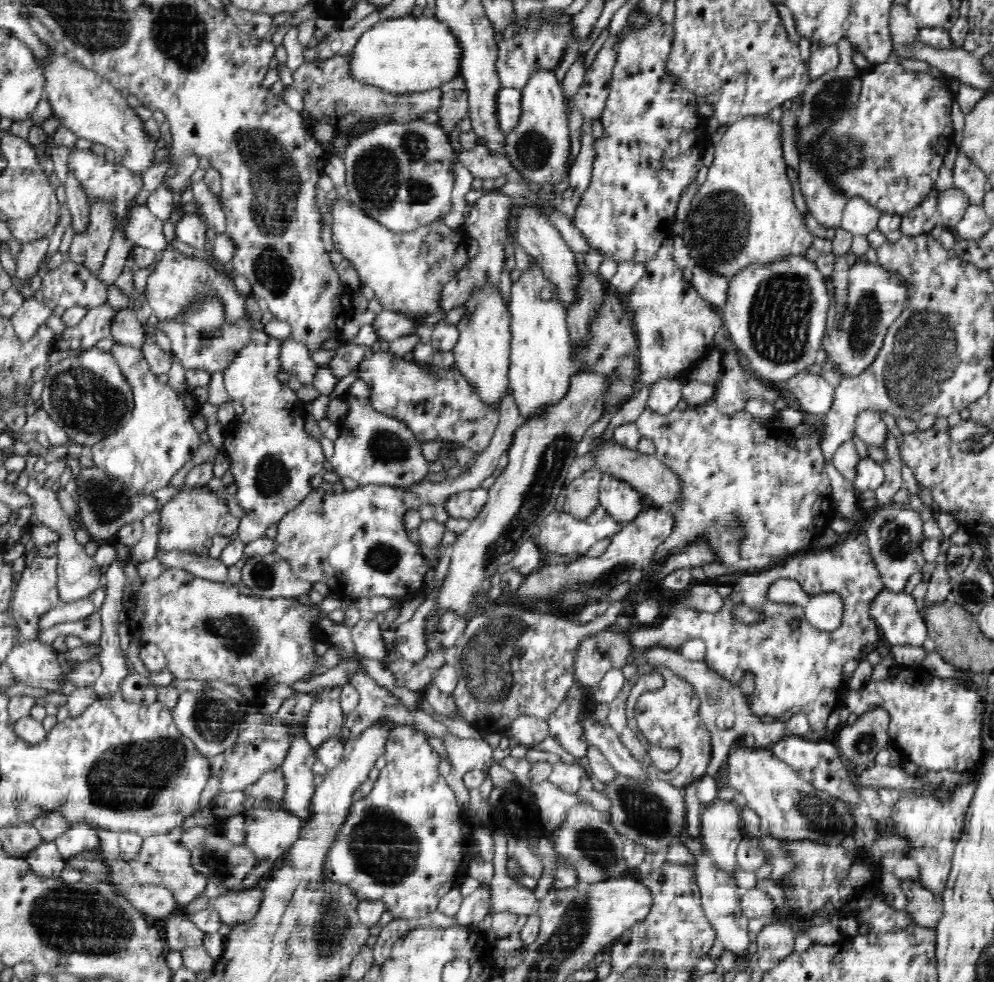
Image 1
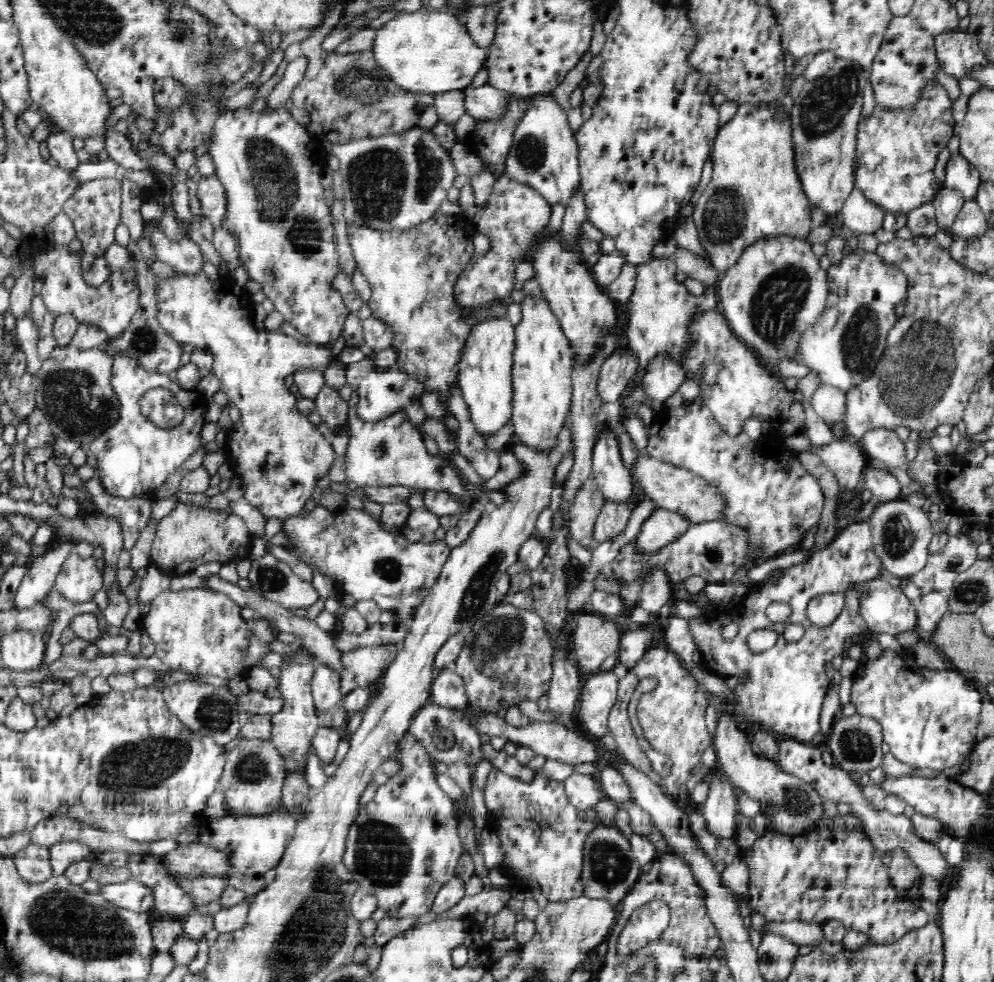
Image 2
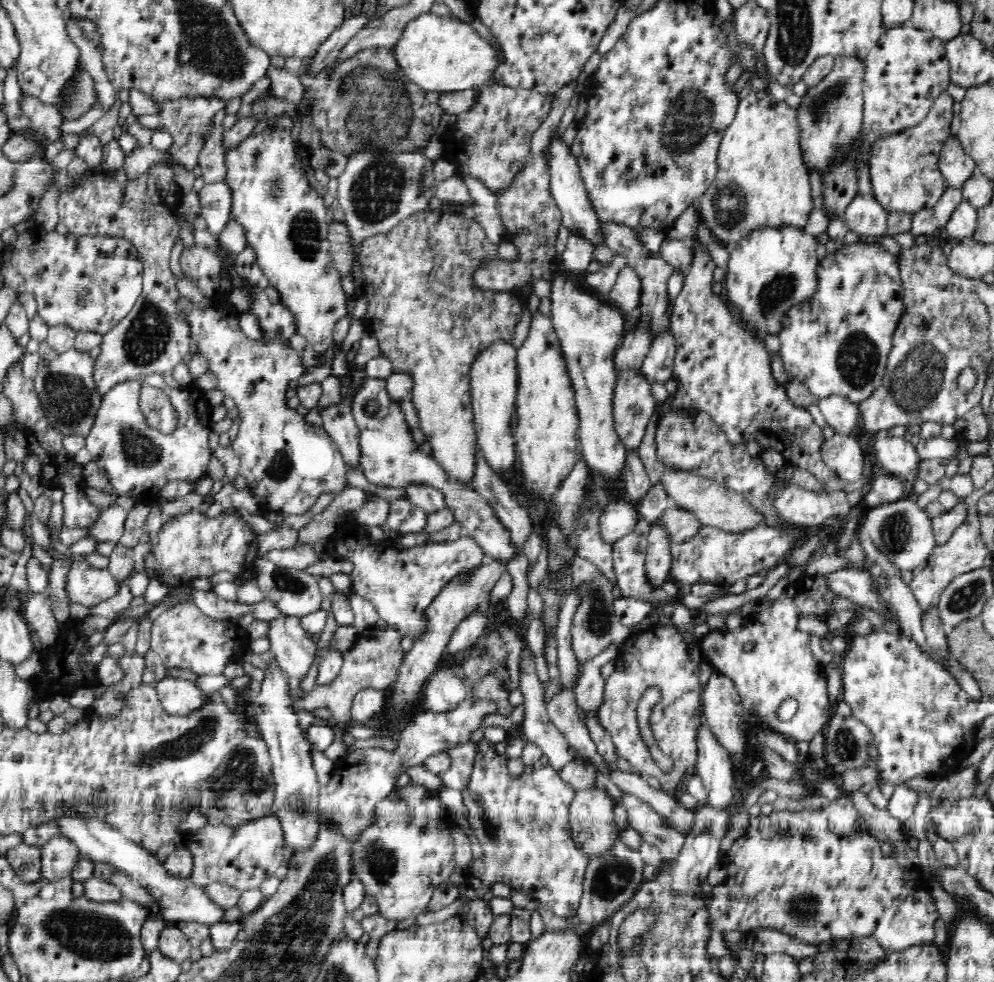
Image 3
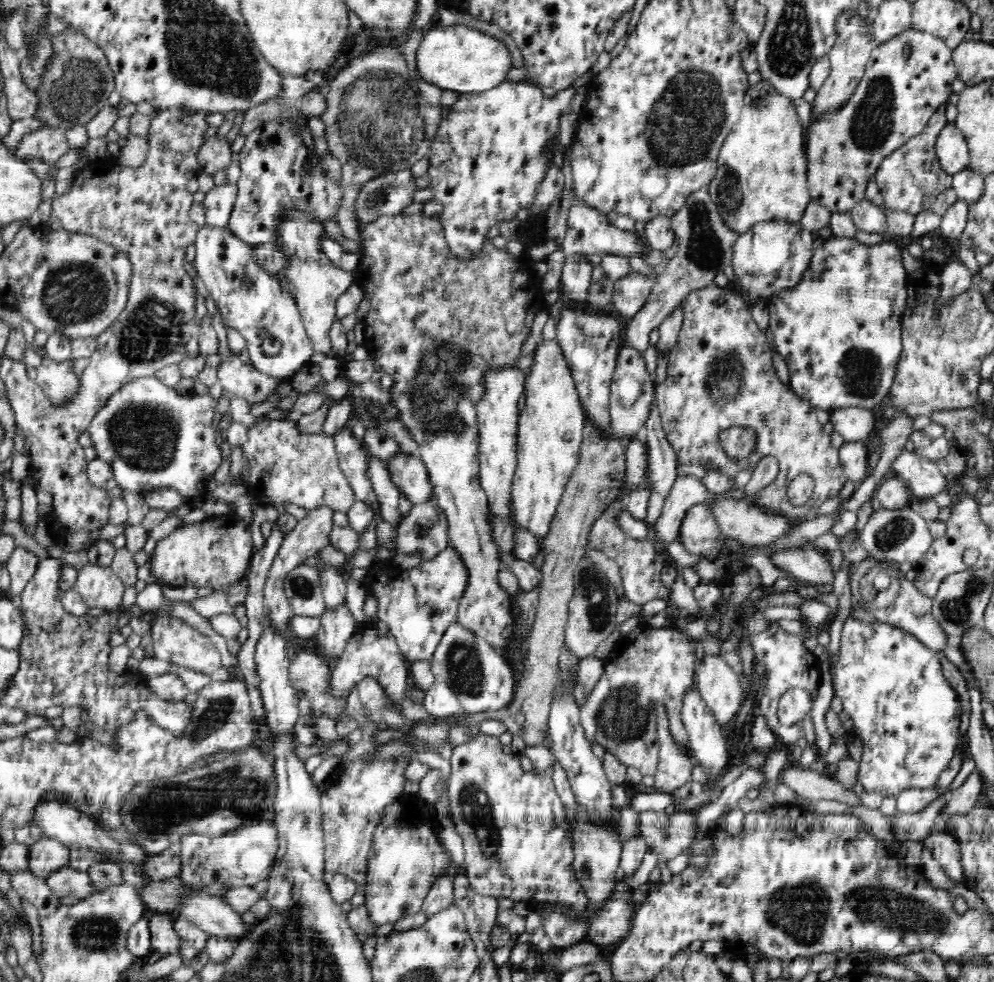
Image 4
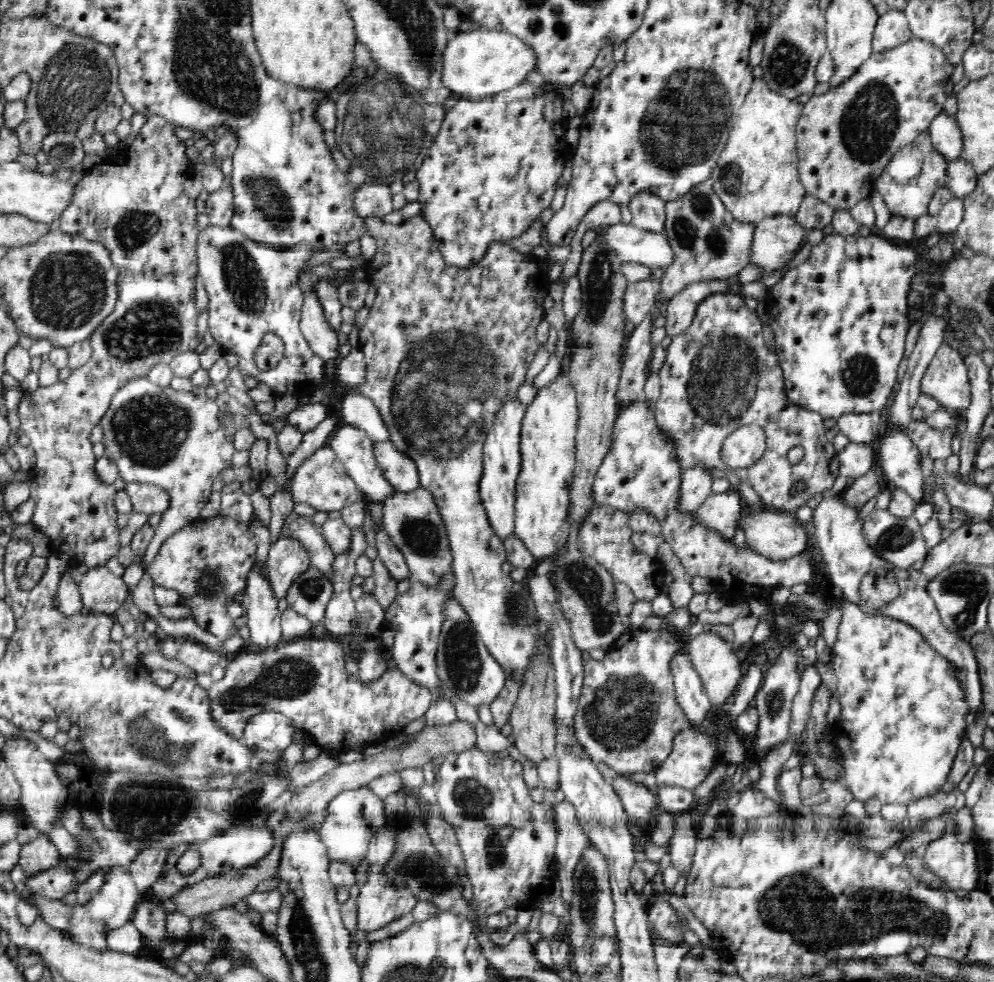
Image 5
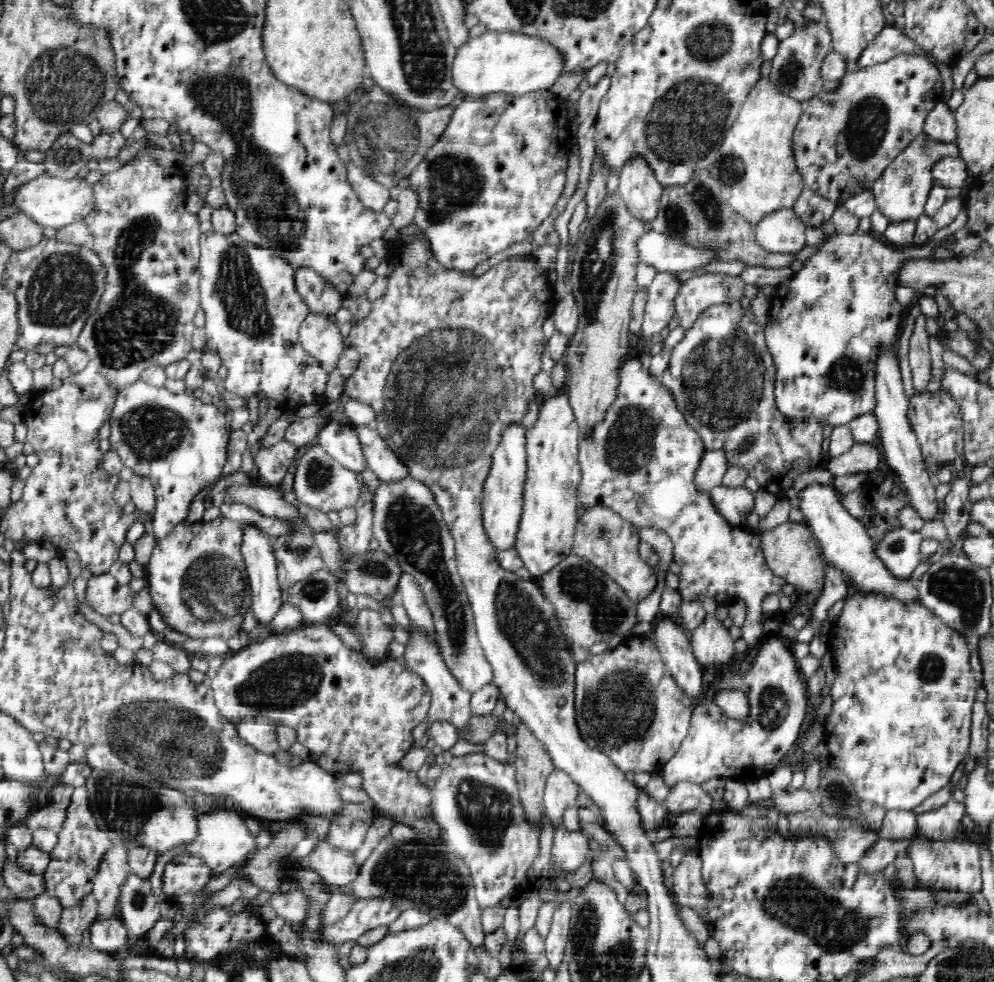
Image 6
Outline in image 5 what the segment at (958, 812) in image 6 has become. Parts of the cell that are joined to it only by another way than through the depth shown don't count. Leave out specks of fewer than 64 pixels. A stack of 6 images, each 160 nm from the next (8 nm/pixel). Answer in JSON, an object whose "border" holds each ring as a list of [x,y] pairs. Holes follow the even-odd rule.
{"border":[[[940,790],[934,796],[910,800],[906,806],[908,820],[917,825],[924,820],[930,820],[934,816],[942,816],[948,808],[960,810],[965,806],[965,797],[964,793],[959,790],[951,793],[944,793]]]}

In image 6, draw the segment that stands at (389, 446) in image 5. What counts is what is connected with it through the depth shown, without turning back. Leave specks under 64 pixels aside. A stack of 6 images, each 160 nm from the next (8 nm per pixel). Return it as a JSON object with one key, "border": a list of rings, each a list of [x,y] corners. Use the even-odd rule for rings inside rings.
{"border":[[[374,424],[355,426],[368,466],[381,482],[400,482],[410,476],[405,463],[390,450]]]}

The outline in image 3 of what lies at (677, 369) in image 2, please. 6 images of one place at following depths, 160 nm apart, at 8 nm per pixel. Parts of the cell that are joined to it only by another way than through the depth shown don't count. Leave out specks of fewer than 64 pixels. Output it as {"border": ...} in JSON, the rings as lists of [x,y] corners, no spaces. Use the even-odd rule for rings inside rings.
{"border":[[[662,331],[653,338],[650,350],[640,368],[648,382],[663,382],[673,378],[675,340],[671,331]]]}

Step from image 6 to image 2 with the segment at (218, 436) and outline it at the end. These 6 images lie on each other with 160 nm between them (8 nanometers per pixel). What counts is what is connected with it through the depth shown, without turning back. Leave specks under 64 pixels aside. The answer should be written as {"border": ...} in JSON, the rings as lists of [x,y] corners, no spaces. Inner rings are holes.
{"border":[[[120,350],[113,354],[111,370],[113,389],[120,395],[121,416],[116,424],[89,443],[89,449],[96,456],[96,475],[100,479],[106,493],[122,499],[150,497],[152,492],[178,470],[198,448],[200,448],[200,431],[206,421],[204,412],[207,407],[205,399],[196,395],[195,389],[182,389],[177,381],[172,381],[160,373],[152,373],[140,366],[132,355]],[[153,388],[167,388],[180,399],[185,416],[172,430],[158,428],[148,420],[139,407],[140,397]]]}

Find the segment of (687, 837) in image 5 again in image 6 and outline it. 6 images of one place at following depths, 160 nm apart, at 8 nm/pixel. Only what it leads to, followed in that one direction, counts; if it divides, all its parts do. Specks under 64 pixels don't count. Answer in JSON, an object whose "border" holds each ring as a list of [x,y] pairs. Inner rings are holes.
{"border":[[[691,849],[686,852],[680,864],[673,872],[673,886],[671,893],[678,905],[688,906],[694,912],[700,913],[700,918],[708,926],[710,920],[703,912],[703,904],[707,897],[706,885],[703,884],[699,851]]]}

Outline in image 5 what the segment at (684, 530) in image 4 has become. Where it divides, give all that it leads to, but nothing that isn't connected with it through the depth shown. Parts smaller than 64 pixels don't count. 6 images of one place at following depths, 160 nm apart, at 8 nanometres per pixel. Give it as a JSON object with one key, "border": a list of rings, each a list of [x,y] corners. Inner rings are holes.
{"border":[[[736,490],[712,494],[694,514],[696,523],[730,542],[736,535],[736,522],[742,512],[742,496]]]}

